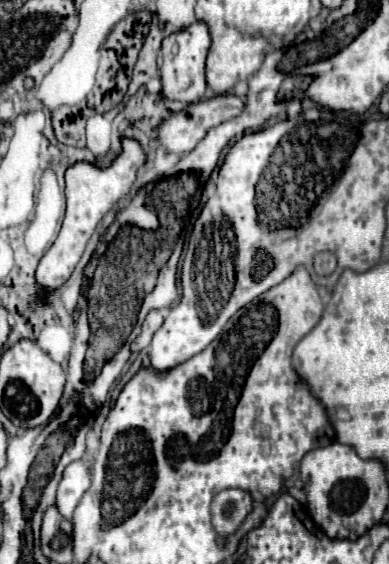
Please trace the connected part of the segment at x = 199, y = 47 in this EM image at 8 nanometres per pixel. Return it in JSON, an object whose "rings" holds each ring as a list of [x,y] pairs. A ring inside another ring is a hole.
{"rings":[[[200,20],[192,22],[188,28],[174,32],[162,40],[162,96],[166,100],[178,102],[200,102],[206,92],[206,78],[204,78],[204,62],[210,48],[210,34],[208,26]]]}

